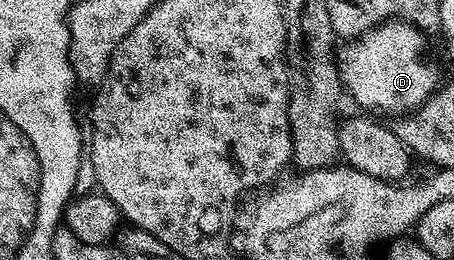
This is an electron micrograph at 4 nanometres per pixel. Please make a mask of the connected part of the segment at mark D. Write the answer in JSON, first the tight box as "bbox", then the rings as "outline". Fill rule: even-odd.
{"bbox":[336,21,438,117],"outline":[[[387,21],[366,31],[357,39],[341,44],[336,55],[338,75],[345,94],[367,112],[387,111],[390,117],[414,111],[438,90],[438,67],[422,56],[424,36],[412,23]]]}

